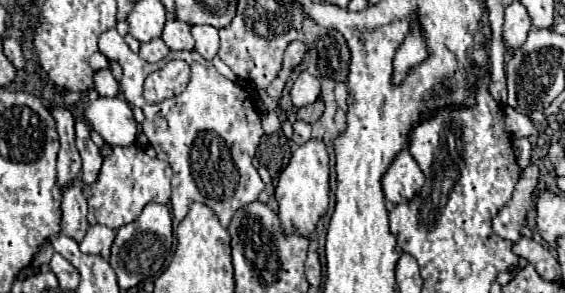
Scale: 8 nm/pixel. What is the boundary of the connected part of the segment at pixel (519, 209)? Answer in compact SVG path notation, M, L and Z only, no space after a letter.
M529 165L523 175L519 177L519 183L513 191L513 197L509 203L501 207L497 217L493 219L493 231L507 241L517 241L521 237L521 227L527 223L527 213L531 209L531 197L535 193L535 187L539 183L539 169L537 165Z

